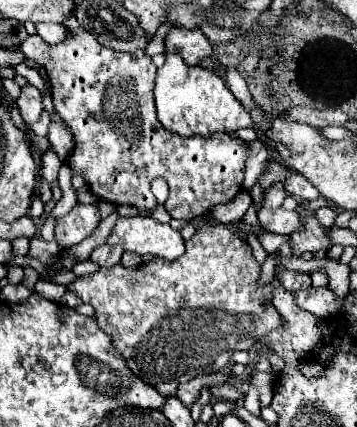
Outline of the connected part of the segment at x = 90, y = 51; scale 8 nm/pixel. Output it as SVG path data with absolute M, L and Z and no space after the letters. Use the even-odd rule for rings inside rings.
M74 17L64 21L64 25L74 31L70 39L58 45L48 45L46 41L42 41L40 35L30 35L26 41L20 43L20 51L28 59L42 63L46 67L52 85L54 109L62 117L62 121L74 131L76 145L72 155L68 157L68 167L84 175L92 193L116 205L132 205L150 211L158 205L156 197L150 191L150 183L156 177L164 177L170 185L170 197L166 199L164 207L174 219L184 219L184 221L190 221L206 213L218 203L230 203L242 189L248 143L238 141L226 133L216 133L210 137L198 135L184 139L180 135L164 131L164 127L156 117L154 93L152 93L156 79L156 65L152 63L152 59L146 57L144 51L118 53L98 45L94 35L84 31Z

